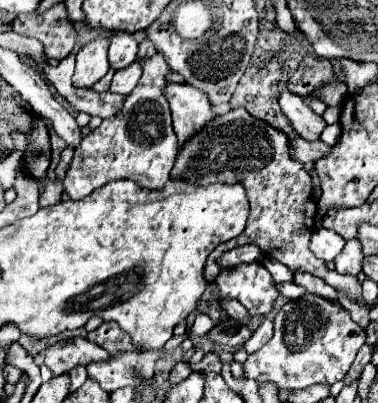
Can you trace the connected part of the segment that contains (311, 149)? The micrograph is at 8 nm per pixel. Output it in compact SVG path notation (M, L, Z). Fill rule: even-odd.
M296 137L290 141L292 159L302 161L302 163L314 163L328 153L330 153L330 145L326 145L322 141L304 141L302 137Z

